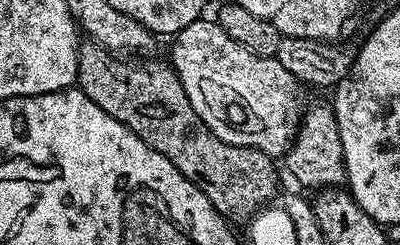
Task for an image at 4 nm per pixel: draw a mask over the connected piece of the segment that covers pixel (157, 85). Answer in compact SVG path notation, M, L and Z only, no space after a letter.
M88 44L78 46L78 88L89 95L101 111L113 115L113 119L127 125L146 145L165 155L183 177L188 177L206 195L222 217L231 223L247 223L275 201L275 192L279 189L276 162L259 149L230 145L217 139L193 111L170 64L155 61L151 69L147 65L126 65L123 61L114 61L111 58L114 56L102 45Z

